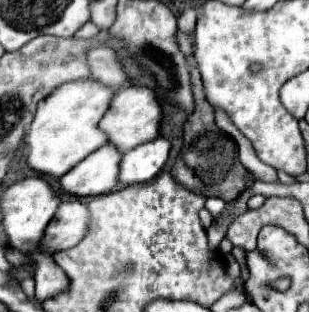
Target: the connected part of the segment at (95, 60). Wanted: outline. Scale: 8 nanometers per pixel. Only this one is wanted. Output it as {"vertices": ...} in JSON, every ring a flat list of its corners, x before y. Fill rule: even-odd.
{"vertices":[[94,47,86,51,86,63,90,67,90,79,100,81,108,87,124,87,126,73,122,71,116,53,110,47]]}

